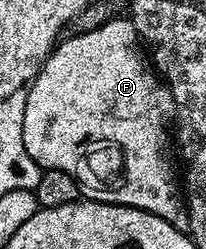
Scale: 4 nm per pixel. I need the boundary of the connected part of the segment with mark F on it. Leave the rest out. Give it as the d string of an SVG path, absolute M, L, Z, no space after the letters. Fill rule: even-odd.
M110 18L90 32L78 31L77 36L70 40L62 39L54 47L45 60L40 72L28 85L25 98L25 114L23 116L23 144L25 154L33 159L38 169L55 169L66 171L80 184L81 195L87 200L98 200L100 204L122 204L128 208L141 208L144 212L155 214L167 222L171 222L176 228L185 230L189 227L189 210L183 199L182 189L179 187L179 172L173 169L173 160L169 157L169 140L171 144L171 125L175 120L177 104L168 84L155 71L152 63L147 59L146 49L137 35L132 19L116 20Z

